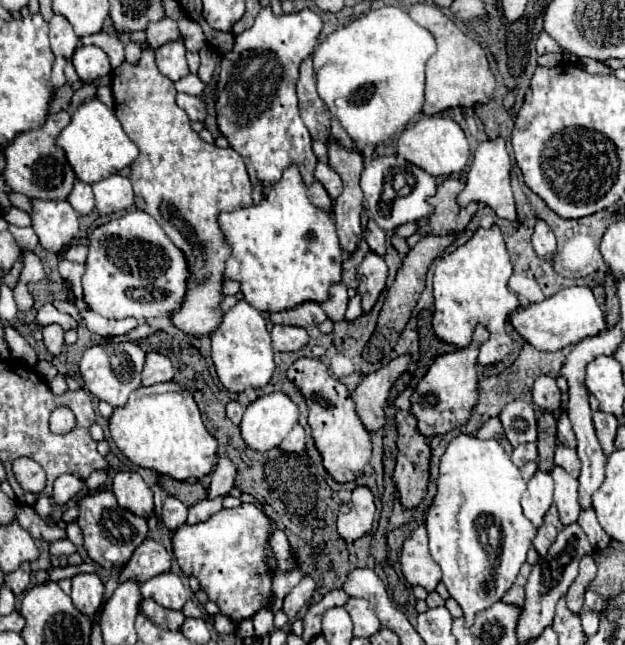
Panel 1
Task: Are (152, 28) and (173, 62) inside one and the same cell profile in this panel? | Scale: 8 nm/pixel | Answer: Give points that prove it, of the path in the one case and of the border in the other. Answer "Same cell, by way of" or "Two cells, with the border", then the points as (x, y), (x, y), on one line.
Two cells, with the border (154, 50), (158, 49), (159, 47), (161, 47), (161, 45), (164, 45), (169, 41), (176, 41), (180, 38)

